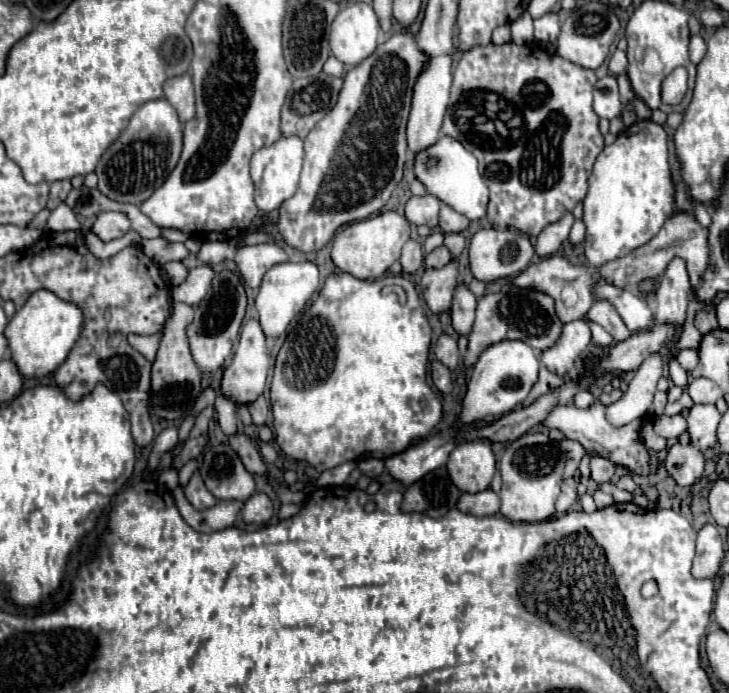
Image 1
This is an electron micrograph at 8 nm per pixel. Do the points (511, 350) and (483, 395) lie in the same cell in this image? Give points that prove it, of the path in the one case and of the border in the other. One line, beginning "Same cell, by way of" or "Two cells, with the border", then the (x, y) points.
Same cell, by way of (494, 371)

